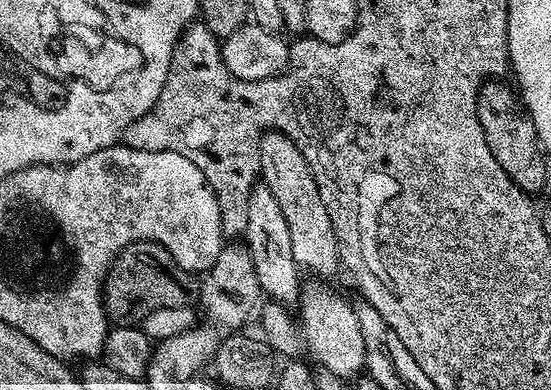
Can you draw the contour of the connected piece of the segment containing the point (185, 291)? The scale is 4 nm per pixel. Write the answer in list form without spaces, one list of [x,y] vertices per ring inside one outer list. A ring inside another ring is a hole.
[[[138,242],[128,244],[117,256],[115,256],[113,263],[105,278],[104,284],[104,306],[105,313],[115,324],[118,325],[134,325],[139,321],[144,320],[148,317],[148,313],[156,313],[156,309],[176,309],[177,307],[188,307],[197,304],[200,299],[200,279],[197,274],[193,271],[186,271],[182,268],[180,263],[172,257],[172,253],[168,253],[168,249],[164,249],[158,243],[150,242]]]

